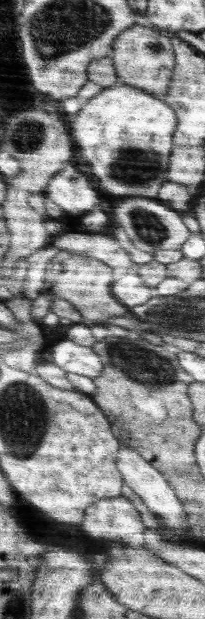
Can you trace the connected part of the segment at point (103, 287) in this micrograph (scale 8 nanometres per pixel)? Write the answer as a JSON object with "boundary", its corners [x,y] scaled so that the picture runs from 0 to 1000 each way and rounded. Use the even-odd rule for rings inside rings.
{"boundary":[[[288,407],[220,436],[220,465],[249,468],[278,480],[346,488],[351,494],[376,494],[385,507],[424,514],[415,523],[444,527],[483,525],[483,520],[512,520],[522,514],[580,511],[620,504],[620,496],[580,491],[541,478],[541,456],[551,443],[541,433],[463,417],[424,417],[395,410],[337,410],[337,407]]]}

